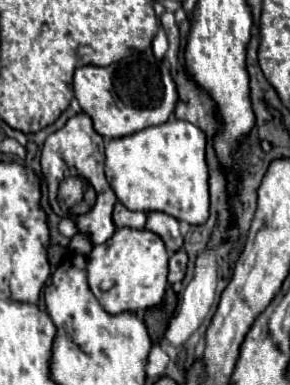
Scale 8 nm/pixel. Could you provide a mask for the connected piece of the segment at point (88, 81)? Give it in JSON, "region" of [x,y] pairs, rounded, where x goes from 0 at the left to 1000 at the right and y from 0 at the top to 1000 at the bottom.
{"region":[[[521,127],[452,138],[376,174],[286,169],[259,179],[259,252],[279,283],[321,309],[328,340],[362,361],[452,351],[521,325],[555,325],[583,309],[610,273],[610,231],[583,174],[548,158]]]}

